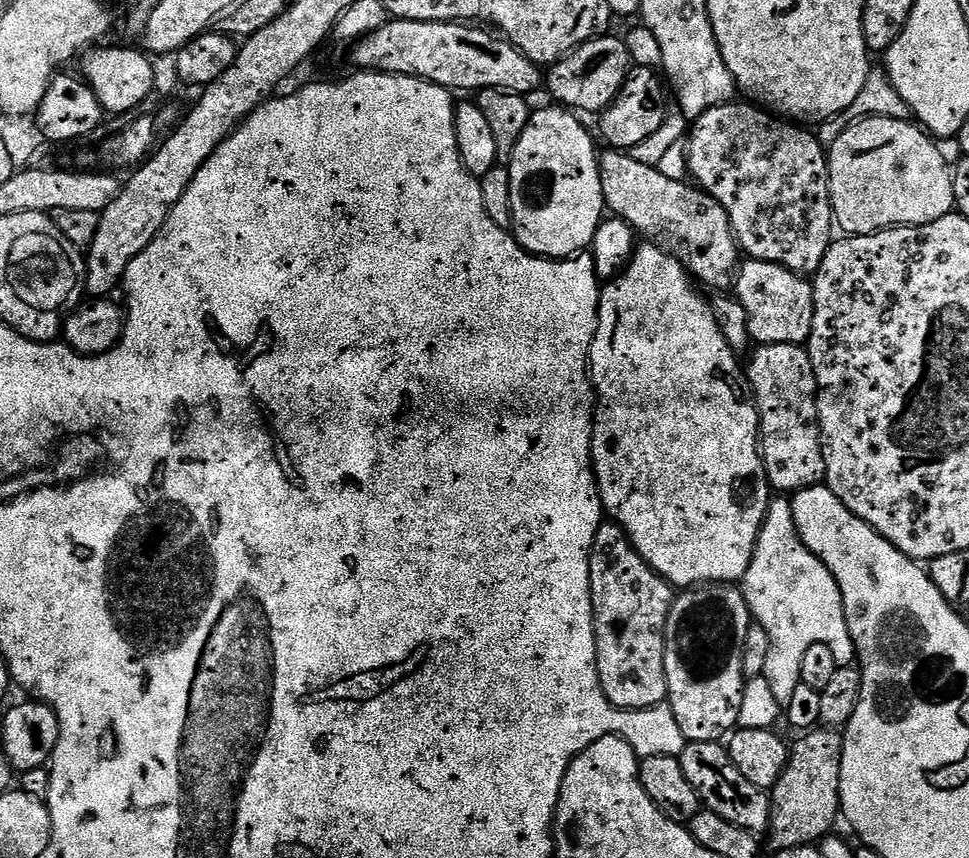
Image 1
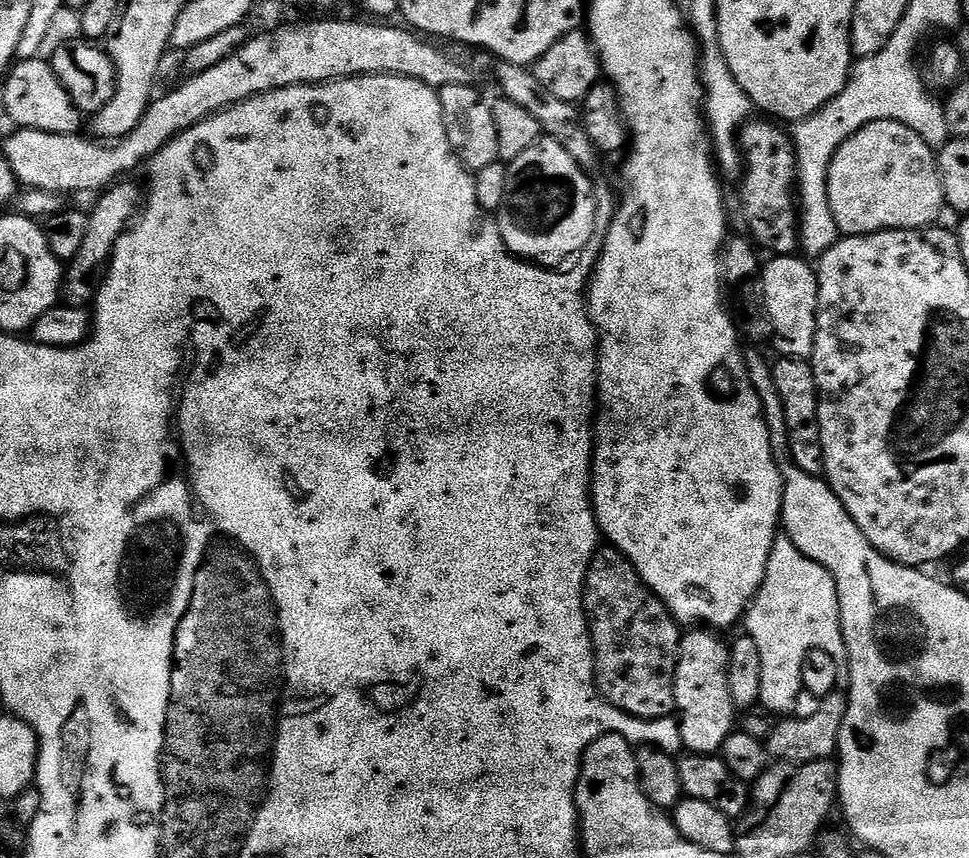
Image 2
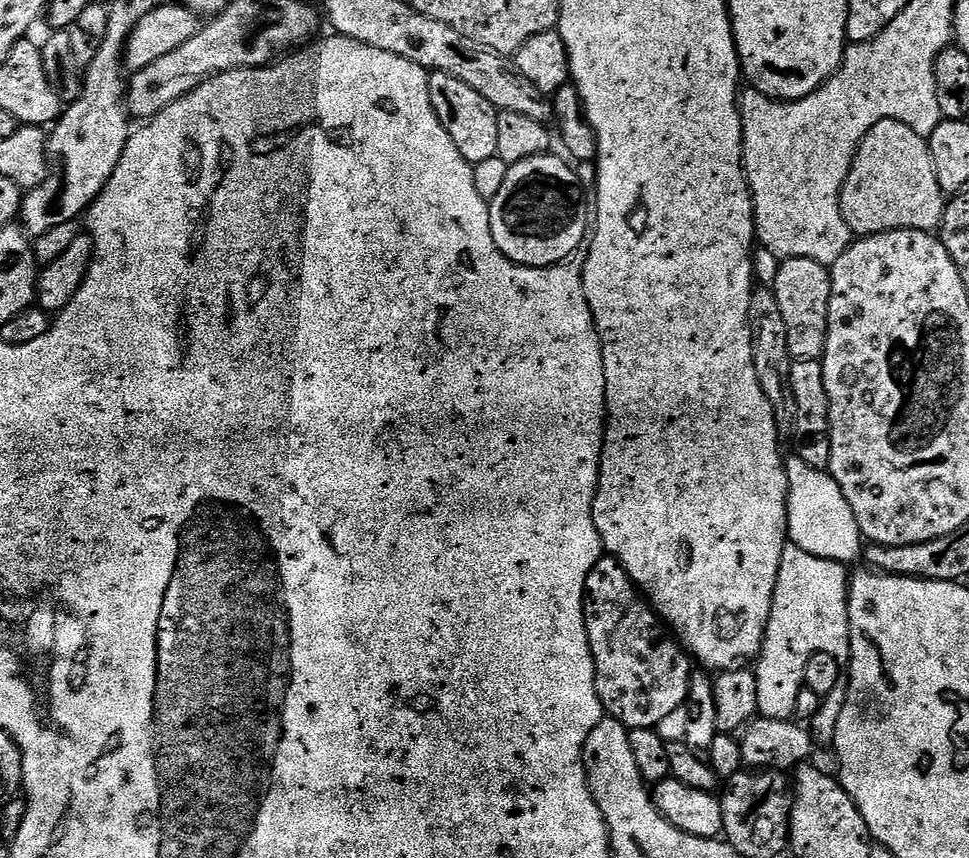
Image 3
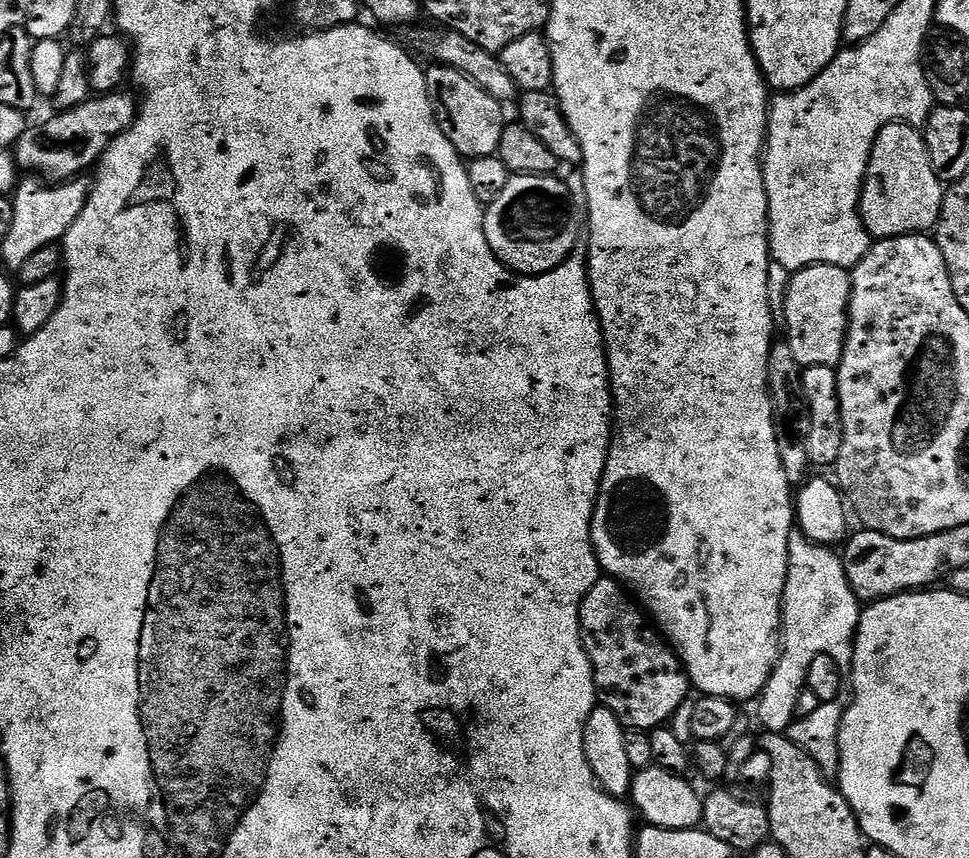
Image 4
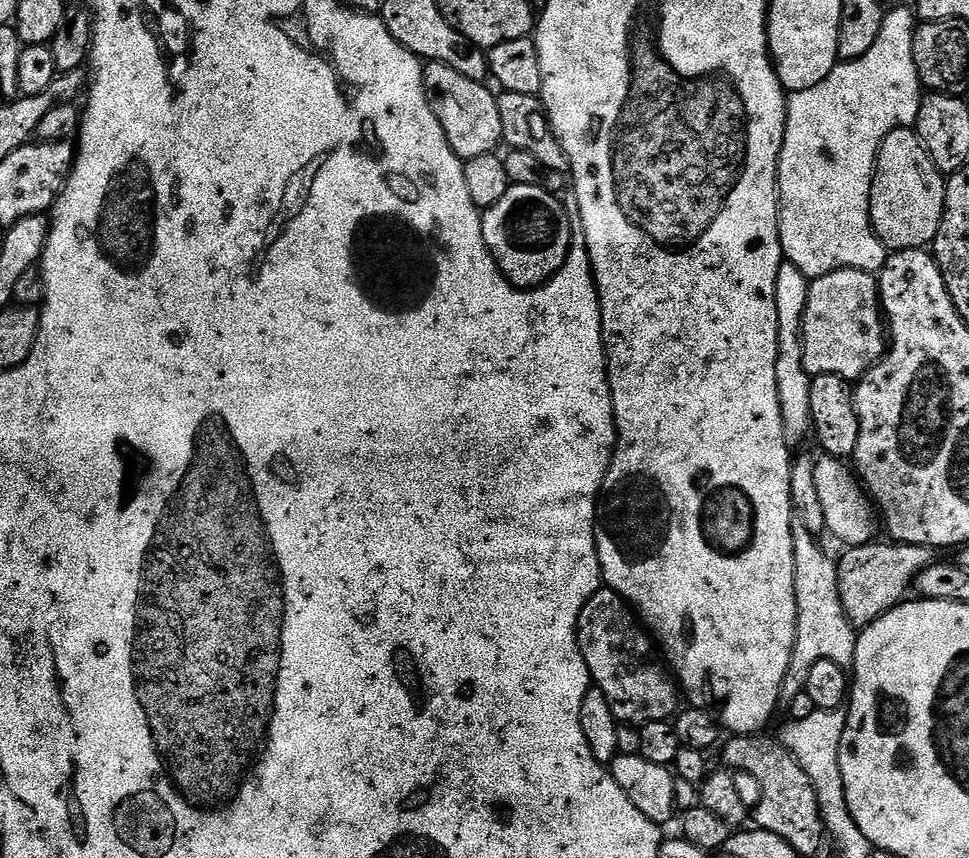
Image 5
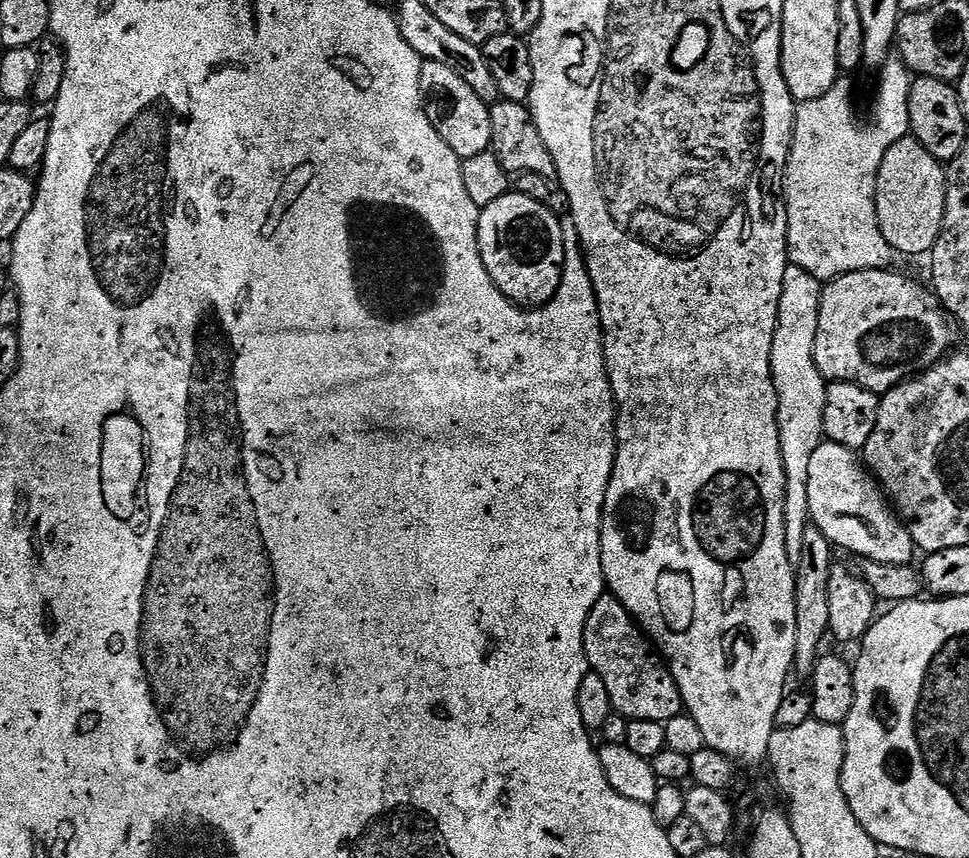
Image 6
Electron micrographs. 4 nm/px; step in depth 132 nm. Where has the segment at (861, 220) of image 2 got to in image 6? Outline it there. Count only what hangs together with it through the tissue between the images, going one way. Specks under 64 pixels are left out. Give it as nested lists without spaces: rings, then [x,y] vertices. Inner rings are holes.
[[[909,134],[886,150],[882,166],[878,166],[876,209],[882,238],[890,242],[893,253],[920,256],[923,252],[924,255],[931,253],[932,247],[939,244],[947,185],[945,165],[936,160],[915,136]]]

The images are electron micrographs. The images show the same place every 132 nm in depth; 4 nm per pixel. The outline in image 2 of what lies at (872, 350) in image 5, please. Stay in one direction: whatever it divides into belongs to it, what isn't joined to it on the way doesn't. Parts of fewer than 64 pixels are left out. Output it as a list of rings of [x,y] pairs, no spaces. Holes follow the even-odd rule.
[[[773,255],[772,260],[763,265],[760,284],[764,288],[762,307],[768,314],[768,320],[772,324],[772,336],[776,340],[776,348],[779,355],[784,358],[808,358],[811,357],[816,341],[816,327],[818,326],[818,278],[815,267],[807,259],[799,260],[799,255],[790,256]]]

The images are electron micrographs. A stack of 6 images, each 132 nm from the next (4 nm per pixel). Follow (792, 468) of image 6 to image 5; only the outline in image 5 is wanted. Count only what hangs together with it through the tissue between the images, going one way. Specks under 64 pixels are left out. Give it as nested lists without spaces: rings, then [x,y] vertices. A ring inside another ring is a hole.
[[[787,262],[780,265],[776,283],[776,305],[778,306],[778,334],[780,335],[780,353],[778,354],[778,398],[782,406],[784,434],[789,441],[796,442],[813,431],[812,399],[810,386],[812,377],[804,369],[801,360],[804,341],[800,335],[800,322],[804,319],[806,298],[808,297],[809,277],[798,270],[798,266]]]

